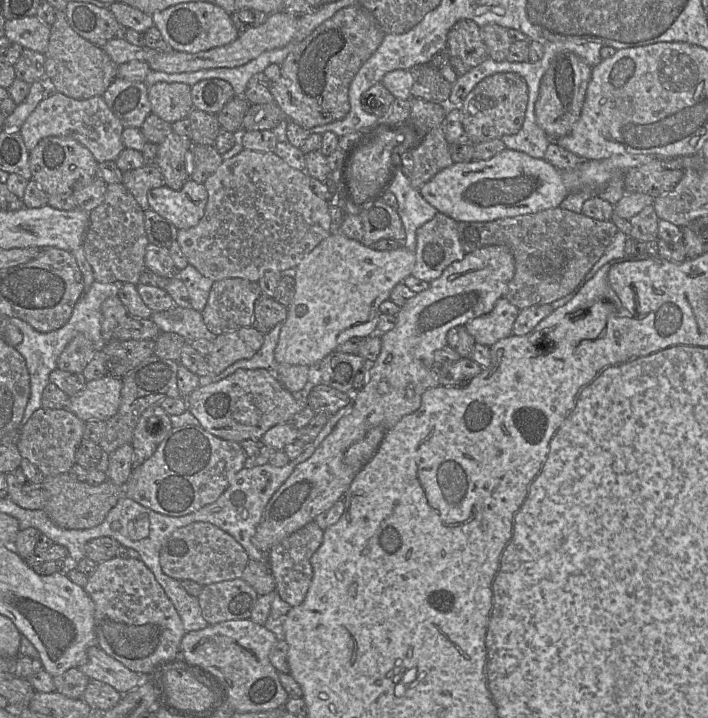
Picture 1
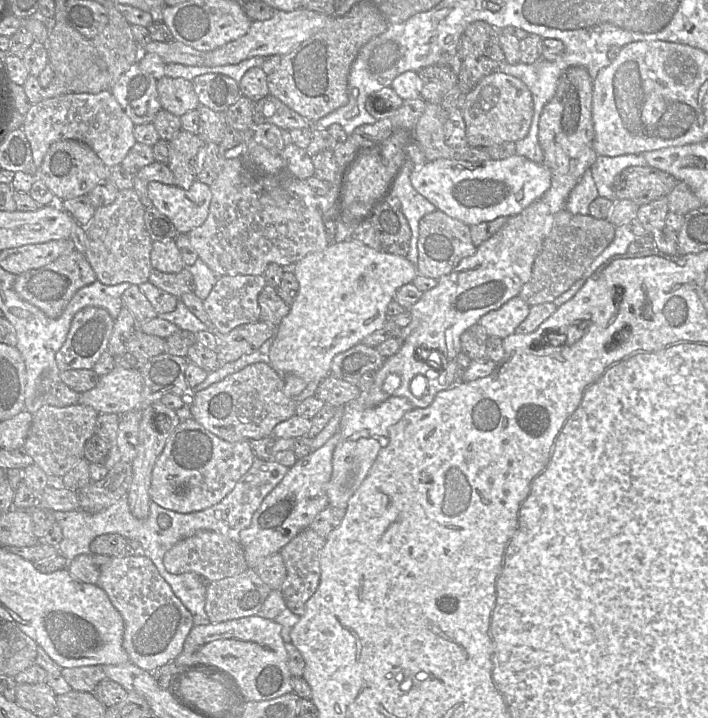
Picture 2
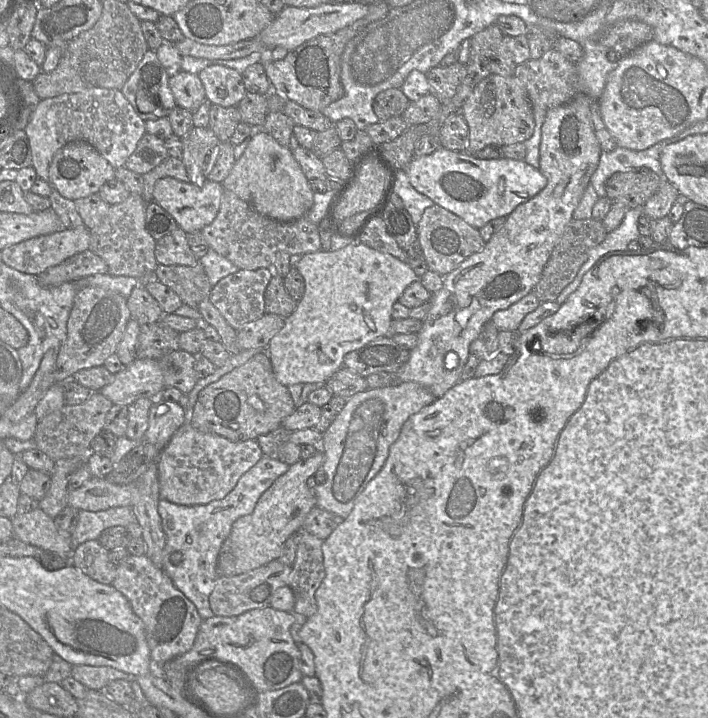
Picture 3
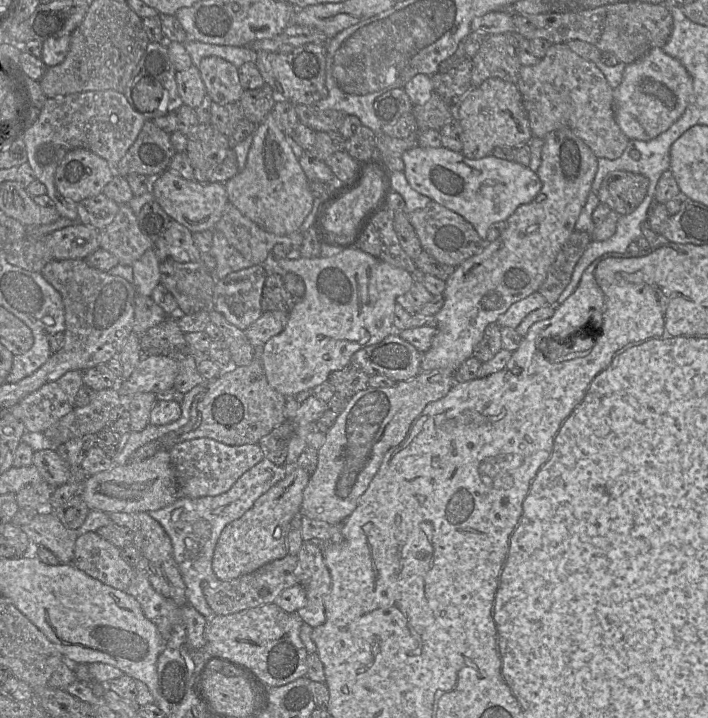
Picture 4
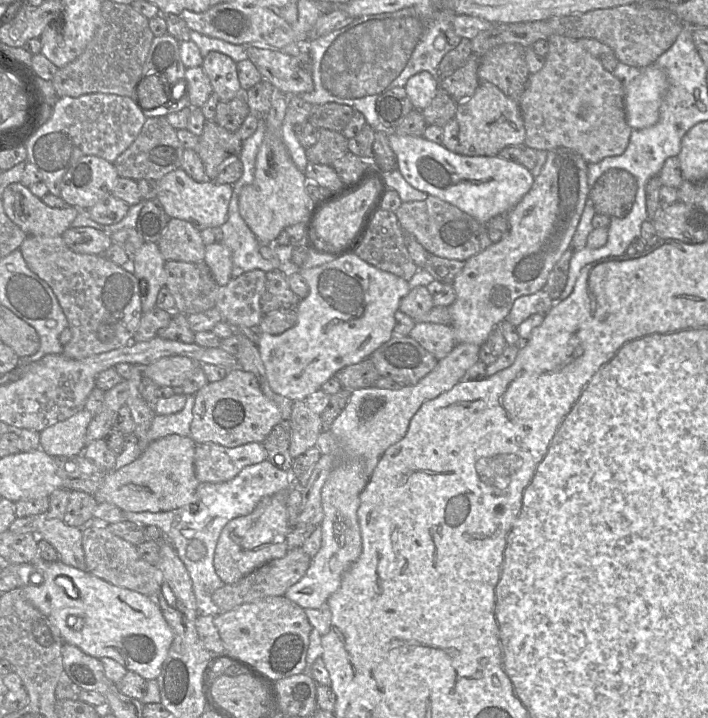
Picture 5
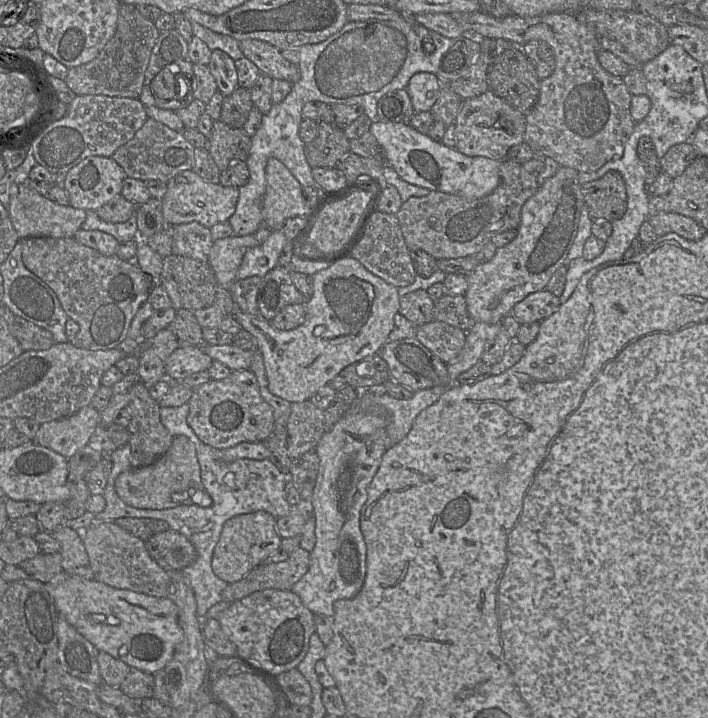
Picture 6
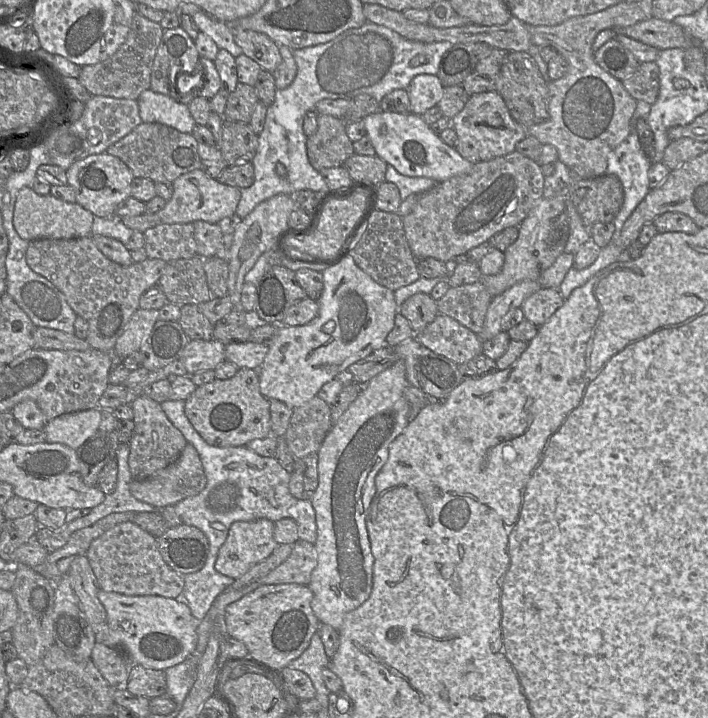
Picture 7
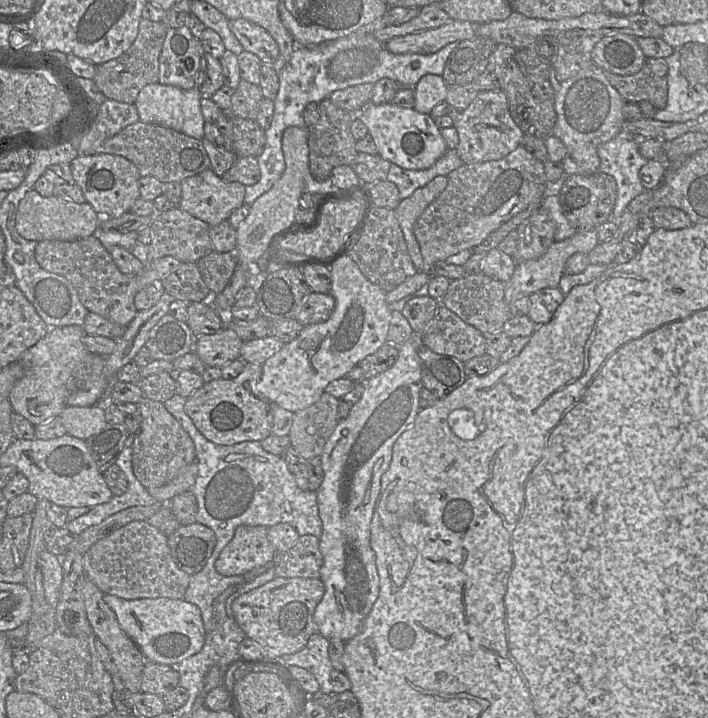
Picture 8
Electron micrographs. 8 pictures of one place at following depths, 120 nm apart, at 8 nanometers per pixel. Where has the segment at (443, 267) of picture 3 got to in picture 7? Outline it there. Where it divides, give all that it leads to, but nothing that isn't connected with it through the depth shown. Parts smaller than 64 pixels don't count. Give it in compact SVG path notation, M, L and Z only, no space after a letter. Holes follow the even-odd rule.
M514 151L508 155L473 164L469 173L456 175L418 196L412 210L402 217L409 248L416 258L434 258L442 262L465 255L469 250L493 238L509 227L518 227L532 207L543 197L544 176L541 166Z

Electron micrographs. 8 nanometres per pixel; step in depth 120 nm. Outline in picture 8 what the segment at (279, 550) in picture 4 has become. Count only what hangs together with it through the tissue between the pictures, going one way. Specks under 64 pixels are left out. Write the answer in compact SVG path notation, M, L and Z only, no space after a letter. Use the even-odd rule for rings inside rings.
M241 525L220 552L215 569L222 576L242 575L263 565L274 565L277 558L266 527Z

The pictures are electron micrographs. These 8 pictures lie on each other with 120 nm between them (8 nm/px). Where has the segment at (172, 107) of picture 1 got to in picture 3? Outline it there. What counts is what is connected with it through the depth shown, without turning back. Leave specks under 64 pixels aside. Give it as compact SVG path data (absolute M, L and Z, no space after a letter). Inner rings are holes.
M180 71L169 78L169 86L179 107L194 112L206 99L204 86L198 74Z

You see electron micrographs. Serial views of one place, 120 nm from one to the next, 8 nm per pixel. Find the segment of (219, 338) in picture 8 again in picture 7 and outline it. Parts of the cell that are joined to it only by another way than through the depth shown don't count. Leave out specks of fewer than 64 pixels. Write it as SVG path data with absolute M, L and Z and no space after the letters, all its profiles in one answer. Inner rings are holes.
M215 339L189 340L178 360L184 364L187 375L215 370L225 361L225 344Z

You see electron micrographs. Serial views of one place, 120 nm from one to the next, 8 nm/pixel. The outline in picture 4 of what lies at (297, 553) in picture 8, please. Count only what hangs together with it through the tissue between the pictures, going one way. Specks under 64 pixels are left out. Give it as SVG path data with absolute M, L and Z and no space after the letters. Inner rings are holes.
M286 555L263 565L257 570L242 575L234 580L221 581L216 587L203 581L201 588L206 602L214 615L230 615L246 609L274 603L280 593L298 583L298 558L296 555Z

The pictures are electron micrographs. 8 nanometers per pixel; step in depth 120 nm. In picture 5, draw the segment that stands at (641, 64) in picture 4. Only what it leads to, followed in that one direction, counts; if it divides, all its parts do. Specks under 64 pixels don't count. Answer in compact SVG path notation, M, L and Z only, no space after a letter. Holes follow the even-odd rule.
M651 64L625 85L625 112L628 125L634 129L653 126L659 119L659 108L668 87L665 72Z

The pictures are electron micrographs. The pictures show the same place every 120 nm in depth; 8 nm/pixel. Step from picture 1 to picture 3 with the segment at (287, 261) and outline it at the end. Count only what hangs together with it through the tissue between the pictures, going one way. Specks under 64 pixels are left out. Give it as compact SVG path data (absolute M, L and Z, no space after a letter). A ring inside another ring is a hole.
M226 189L216 218L200 232L209 248L227 258L240 270L268 268L281 251L289 255L304 255L321 250L318 225L310 222L306 215L294 221L280 222L260 214L246 201Z

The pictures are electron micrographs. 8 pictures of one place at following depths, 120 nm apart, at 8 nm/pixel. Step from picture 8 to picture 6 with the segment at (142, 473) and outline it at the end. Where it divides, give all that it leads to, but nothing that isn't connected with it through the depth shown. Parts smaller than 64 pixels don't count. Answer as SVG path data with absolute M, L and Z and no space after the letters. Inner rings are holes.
M139 381L131 389L128 405L132 418L129 426L131 468L149 466L164 455L173 437L160 420L160 405L152 398L148 388Z

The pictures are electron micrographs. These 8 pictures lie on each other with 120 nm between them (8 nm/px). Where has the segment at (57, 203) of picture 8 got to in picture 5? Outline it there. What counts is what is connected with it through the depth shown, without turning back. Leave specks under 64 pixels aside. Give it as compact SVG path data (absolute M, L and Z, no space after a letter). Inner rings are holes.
M21 182L5 188L2 203L7 216L27 236L61 236L80 211L74 206L49 207Z

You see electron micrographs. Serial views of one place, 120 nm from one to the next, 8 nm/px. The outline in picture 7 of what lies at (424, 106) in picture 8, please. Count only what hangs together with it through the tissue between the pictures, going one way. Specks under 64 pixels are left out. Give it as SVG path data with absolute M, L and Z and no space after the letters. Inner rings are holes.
M420 74L413 78L408 88L412 113L422 115L437 106L443 97L444 87L437 75Z

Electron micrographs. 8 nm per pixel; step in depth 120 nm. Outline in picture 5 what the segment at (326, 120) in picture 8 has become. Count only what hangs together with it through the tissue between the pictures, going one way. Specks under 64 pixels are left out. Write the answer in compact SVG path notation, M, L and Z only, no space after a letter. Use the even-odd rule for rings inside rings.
M320 128L317 142L307 148L305 154L311 163L332 165L346 152L348 152L348 139L341 132Z

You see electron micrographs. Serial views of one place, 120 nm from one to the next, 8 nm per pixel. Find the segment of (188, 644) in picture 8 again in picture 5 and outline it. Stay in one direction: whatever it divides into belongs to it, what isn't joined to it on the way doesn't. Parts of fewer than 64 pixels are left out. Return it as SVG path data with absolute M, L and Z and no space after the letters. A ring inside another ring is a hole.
M36 558L30 563L33 563L37 573L31 575L31 584L21 588L22 594L57 627L65 643L75 645L86 654L98 659L111 658L127 671L135 672L147 681L158 678L173 641L173 632L155 598L115 586L87 571L68 566L60 561L46 562ZM58 577L66 577L73 583L77 590L77 598L72 598L64 587L56 584Z

